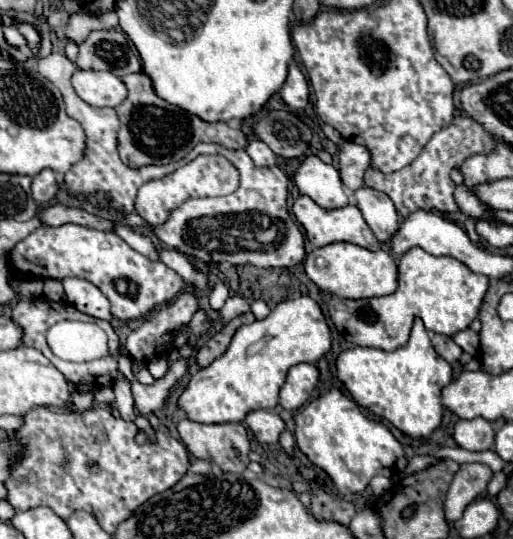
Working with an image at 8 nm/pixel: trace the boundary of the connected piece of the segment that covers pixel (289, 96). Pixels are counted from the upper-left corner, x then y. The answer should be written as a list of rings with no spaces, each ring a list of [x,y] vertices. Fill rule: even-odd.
[[[294,61],[288,63],[288,79],[286,79],[284,87],[280,89],[280,95],[282,95],[284,103],[292,109],[300,109],[300,107],[308,105],[310,87],[308,87],[304,73],[300,71],[300,67]]]

